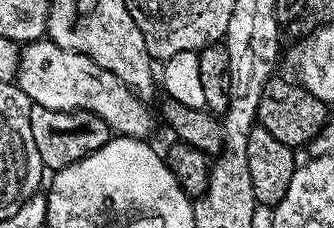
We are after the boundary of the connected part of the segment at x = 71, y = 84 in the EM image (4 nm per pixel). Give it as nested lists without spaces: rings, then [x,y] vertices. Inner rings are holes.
[[[49,38],[33,40],[30,44],[22,45],[19,54],[17,83],[20,90],[31,99],[32,105],[48,108],[49,110],[61,110],[62,112],[92,112],[106,122],[112,133],[121,136],[150,137],[151,127],[155,124],[150,110],[147,109],[148,105],[140,100],[135,93],[129,91],[112,72],[97,66],[97,62],[93,62],[93,58],[57,46]]]

